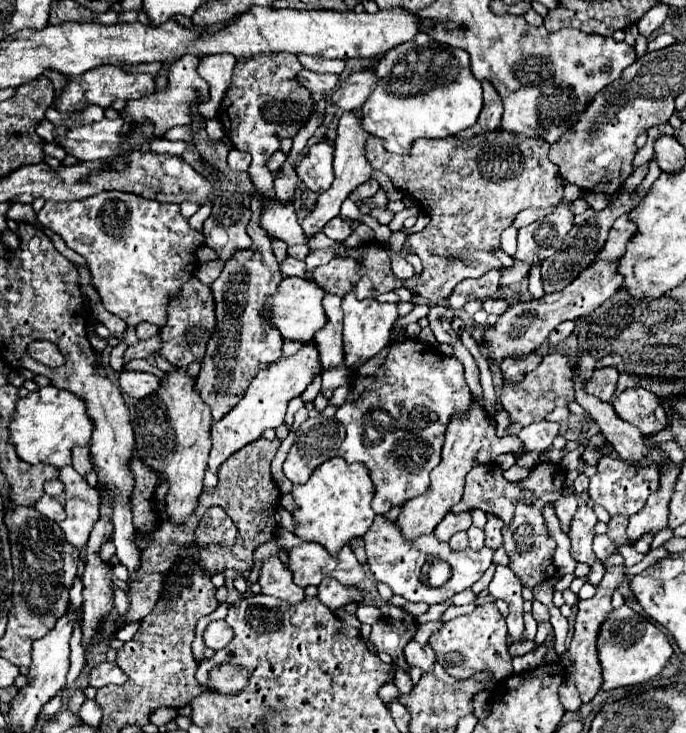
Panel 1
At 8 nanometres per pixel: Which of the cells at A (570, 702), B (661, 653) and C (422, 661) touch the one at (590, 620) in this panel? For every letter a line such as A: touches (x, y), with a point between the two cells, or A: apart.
A: touches (576, 689)
B: touches (597, 648)
C: apart

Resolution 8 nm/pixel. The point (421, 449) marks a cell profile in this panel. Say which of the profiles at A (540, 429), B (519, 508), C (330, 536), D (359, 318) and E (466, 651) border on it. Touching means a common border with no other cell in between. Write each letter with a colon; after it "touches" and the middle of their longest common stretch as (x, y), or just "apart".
A: apart
B: apart
C: touches (369, 476)
D: touches (374, 355)
E: apart

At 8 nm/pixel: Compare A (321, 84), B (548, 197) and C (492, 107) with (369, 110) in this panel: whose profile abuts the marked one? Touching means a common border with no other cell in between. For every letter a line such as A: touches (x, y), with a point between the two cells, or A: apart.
A: apart
B: touches (411, 145)
C: touches (480, 110)

